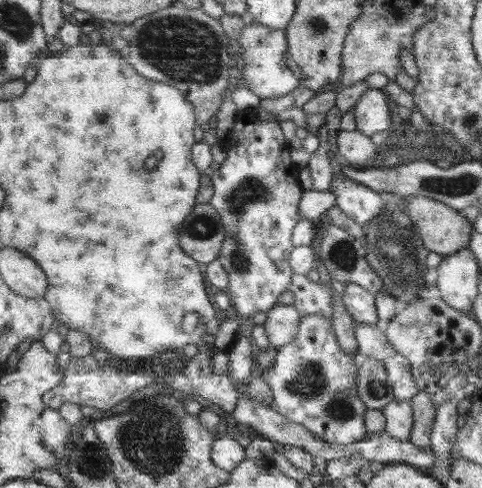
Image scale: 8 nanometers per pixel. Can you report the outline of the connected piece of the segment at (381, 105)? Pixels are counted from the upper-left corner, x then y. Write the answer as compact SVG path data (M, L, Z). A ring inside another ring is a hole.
M367 88L352 108L355 130L369 138L374 132L387 131L393 122L388 99L383 92Z

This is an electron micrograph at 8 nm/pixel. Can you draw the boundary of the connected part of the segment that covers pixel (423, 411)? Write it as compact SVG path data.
M418 390L411 398L412 426L408 440L423 448L429 445L436 406L431 403L430 393Z

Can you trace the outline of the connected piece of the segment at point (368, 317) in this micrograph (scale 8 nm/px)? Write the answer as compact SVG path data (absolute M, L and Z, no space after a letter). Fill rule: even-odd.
M344 284L344 290L341 293L343 305L354 322L363 322L369 326L376 326L377 313L375 313L374 295L369 294L365 288L357 284Z

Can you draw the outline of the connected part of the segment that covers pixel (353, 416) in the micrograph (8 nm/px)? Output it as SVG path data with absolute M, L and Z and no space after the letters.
M300 317L293 339L277 348L273 366L261 374L272 392L268 406L285 419L301 425L317 440L335 445L361 442L365 434L363 413L367 408L355 389L360 358L358 351L355 358L346 354L333 332L329 317Z

